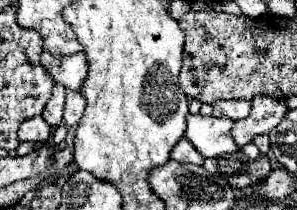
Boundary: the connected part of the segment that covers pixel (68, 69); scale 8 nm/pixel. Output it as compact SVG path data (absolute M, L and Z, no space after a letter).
M51 52L41 54L41 62L45 70L53 76L55 82L65 88L79 90L83 80L87 78L87 54L77 52L71 56L51 56Z

